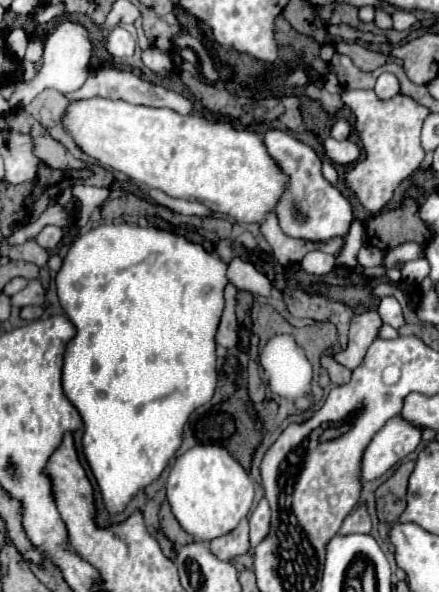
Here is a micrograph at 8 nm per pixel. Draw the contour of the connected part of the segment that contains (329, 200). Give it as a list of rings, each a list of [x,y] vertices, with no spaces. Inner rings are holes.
[[[268,130],[264,134],[264,146],[278,164],[278,168],[288,176],[286,190],[282,192],[276,206],[276,216],[282,232],[290,238],[312,242],[326,242],[336,236],[346,236],[352,222],[350,202],[338,192],[336,186],[322,178],[320,174],[322,162],[318,154],[310,146],[302,144],[300,140],[292,138],[282,130]]]

